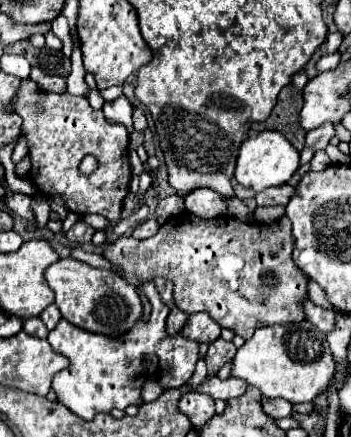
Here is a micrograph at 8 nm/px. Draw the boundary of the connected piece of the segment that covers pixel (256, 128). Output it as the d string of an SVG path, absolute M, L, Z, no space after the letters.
M286 86L278 94L278 102L270 116L264 122L254 122L250 126L252 134L258 134L262 130L276 130L282 132L290 144L300 152L304 148L306 132L298 124L298 112L302 108L302 92L294 86Z

